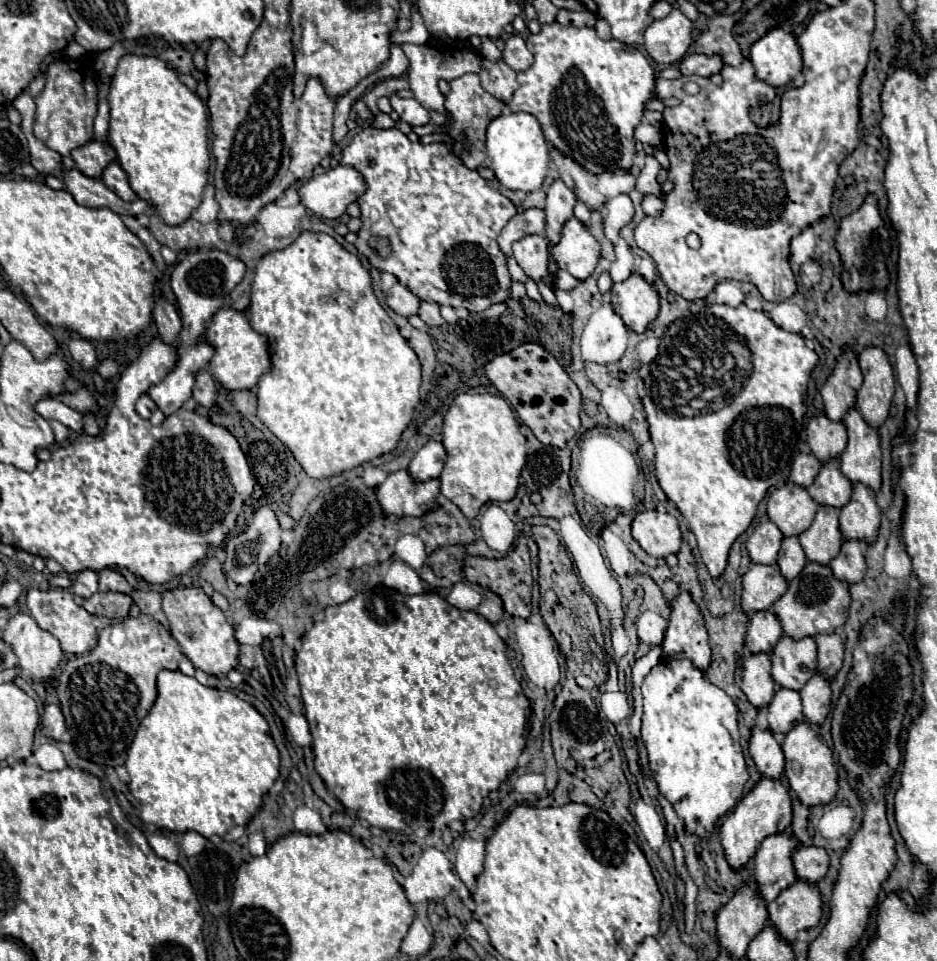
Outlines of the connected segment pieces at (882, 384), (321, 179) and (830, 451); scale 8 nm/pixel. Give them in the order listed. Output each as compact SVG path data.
M869 346L859 354L859 368L863 374L863 386L857 394L857 410L871 428L879 428L891 408L895 394L893 368L883 350Z
M335 166L327 174L313 176L299 190L301 204L315 216L337 220L347 206L365 194L365 178L353 166Z
M815 416L807 426L807 444L821 462L839 458L847 446L845 424L831 422L827 416Z

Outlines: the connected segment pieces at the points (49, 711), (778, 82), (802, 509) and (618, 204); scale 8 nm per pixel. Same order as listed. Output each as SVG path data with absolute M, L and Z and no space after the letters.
M49 704L45 706L43 718L41 718L41 730L45 736L53 738L53 740L61 740L65 734L65 716L61 712L59 704Z
M781 28L769 30L761 40L757 40L751 46L751 56L749 58L751 58L751 64L755 66L755 76L759 80L763 80L765 84L773 86L773 88L787 86L801 72L801 66L803 66L797 40L793 38L793 34L787 34Z
M785 484L769 494L767 516L783 532L783 536L799 536L809 528L817 512L817 504L811 500L805 488Z
M619 194L615 198L609 198L605 204L605 236L611 242L617 242L619 230L633 220L633 214L635 210L629 194Z

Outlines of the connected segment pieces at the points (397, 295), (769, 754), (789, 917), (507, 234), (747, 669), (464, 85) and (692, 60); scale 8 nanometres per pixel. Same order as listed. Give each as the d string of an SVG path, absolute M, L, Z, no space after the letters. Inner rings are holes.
M395 284L389 292L387 292L387 304L389 308L395 312L395 314L401 314L401 316L413 316L417 314L417 308L421 304L421 300L411 292L407 290L405 286L401 284Z
M759 728L753 730L749 742L749 754L763 778L771 778L771 780L783 778L785 758L781 752L781 744L769 730L759 730Z
M797 880L793 886L783 890L777 900L767 904L769 924L781 932L783 940L795 942L799 930L813 928L821 918L821 896L815 886Z
M531 208L523 214L515 214L507 226L499 234L499 246L505 256L511 256L511 244L527 234L543 234L545 232L545 212Z
M767 654L745 656L737 668L737 684L755 708L765 708L775 694L769 656Z
M465 74L461 78L451 80L449 84L451 84L451 92L447 94L445 108L451 114L451 118L449 118L449 134L455 138L453 152L465 162L467 168L477 170L487 160L487 154L485 154L485 130L487 130L489 122L503 112L503 102L483 90L477 74Z
M687 54L679 64L683 76L697 74L703 78L709 78L713 74L719 74L723 70L721 56L707 56L707 54Z

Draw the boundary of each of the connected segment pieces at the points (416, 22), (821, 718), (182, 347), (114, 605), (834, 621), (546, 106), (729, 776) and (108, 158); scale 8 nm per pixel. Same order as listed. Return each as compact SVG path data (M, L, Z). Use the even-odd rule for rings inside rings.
M415 4L411 6L411 12L413 12L413 18L411 18L413 26L411 26L411 30L409 30L409 32L403 32L401 36L391 36L391 42L395 42L395 44L405 44L405 42L425 44L425 42L429 40L429 32L427 32L425 22L423 22L419 10L415 8Z
M815 674L801 690L801 702L803 702L805 720L809 720L809 724L813 726L821 726L829 714L829 704L831 704L831 688L827 680Z
M215 248L187 252L175 266L171 274L171 288L177 296L183 320L183 332L179 334L177 344L177 364L159 384L153 384L147 392L165 416L177 412L183 406L183 402L191 398L195 374L209 366L209 360L215 350L207 340L207 324L213 318L213 314L225 304L225 294L229 294L241 282L243 274L245 264L239 258Z
M97 592L91 598L83 600L83 598L75 598L77 604L81 604L87 612L95 614L95 616L107 616L107 618L127 618L129 616L129 608L133 604L133 598L121 592Z
M807 562L803 572L789 582L787 592L773 604L771 610L781 622L781 628L787 636L791 636L793 640L803 640L805 636L815 638L817 634L833 634L837 628L841 628L847 620L849 602L851 598L847 584L839 582L831 574L831 568Z
M559 22L543 26L539 34L531 34L527 38L527 48L533 52L535 62L529 70L517 74L519 88L507 102L507 108L511 112L533 114L539 120L547 142L563 156L577 160L577 164L581 164L587 172L593 172L595 176L617 168L629 172L637 154L633 130L639 126L645 102L655 90L655 70L647 58L635 46L621 44L615 38L601 40L595 34L595 28L575 28Z
M661 660L643 682L641 734L659 790L673 804L689 832L709 838L719 816L741 800L743 784L749 778L739 744L737 706L691 660Z
M93 140L81 148L75 148L71 152L71 158L75 160L75 166L79 172L83 172L89 178L101 178L105 164L111 164L117 156L111 146Z

